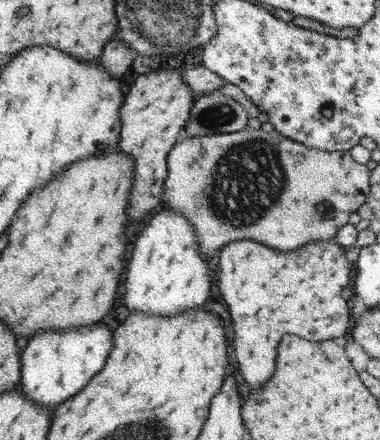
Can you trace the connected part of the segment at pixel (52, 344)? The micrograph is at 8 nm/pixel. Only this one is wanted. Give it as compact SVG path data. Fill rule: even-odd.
M102 322L61 331L37 332L20 353L19 390L32 402L49 412L79 392L89 378L99 372L112 347L112 331Z

